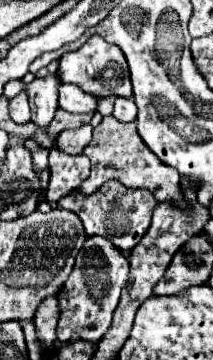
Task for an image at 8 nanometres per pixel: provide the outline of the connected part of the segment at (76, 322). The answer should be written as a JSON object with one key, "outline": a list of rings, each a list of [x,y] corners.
{"outline":[[[88,237],[82,251],[76,257],[76,265],[64,283],[62,291],[58,293],[62,303],[62,313],[58,319],[58,331],[60,327],[76,327],[74,331],[88,341],[98,343],[102,333],[110,327],[112,313],[118,305],[122,285],[126,285],[128,277],[128,259],[110,245],[104,237]]]}

